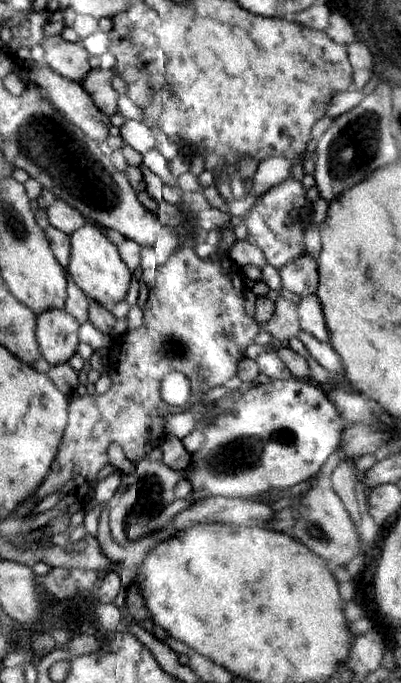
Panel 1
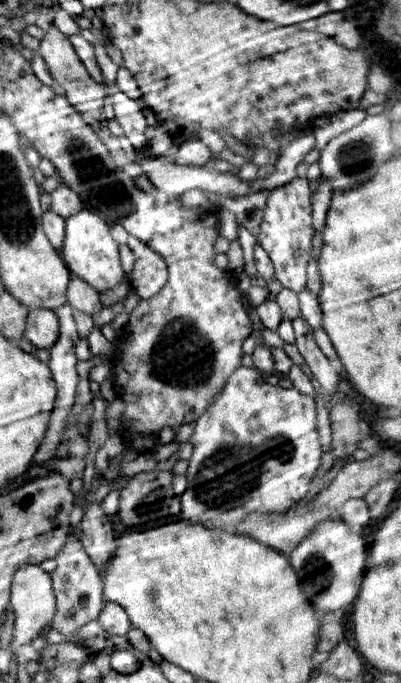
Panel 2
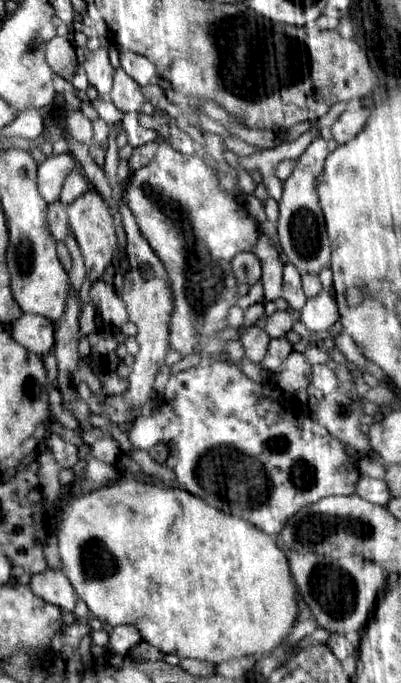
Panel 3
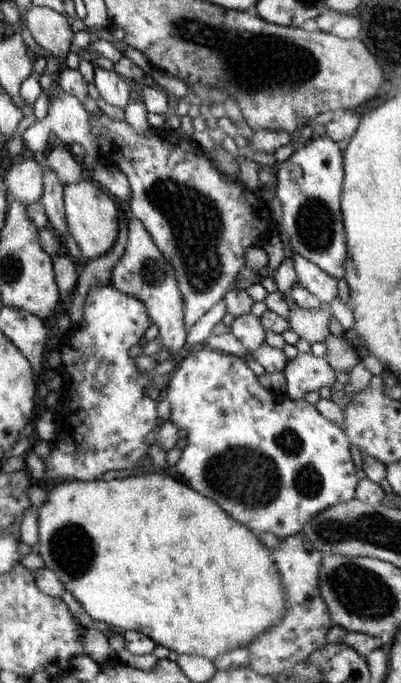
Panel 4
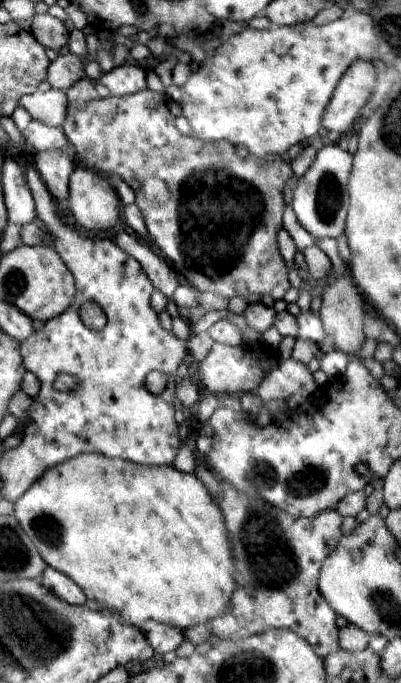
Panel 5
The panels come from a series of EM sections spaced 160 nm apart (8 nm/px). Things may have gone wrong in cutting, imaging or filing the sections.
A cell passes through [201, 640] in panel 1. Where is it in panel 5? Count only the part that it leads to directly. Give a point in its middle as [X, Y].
[151, 543]

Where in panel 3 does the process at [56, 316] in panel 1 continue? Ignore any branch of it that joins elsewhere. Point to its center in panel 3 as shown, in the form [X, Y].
[36, 333]

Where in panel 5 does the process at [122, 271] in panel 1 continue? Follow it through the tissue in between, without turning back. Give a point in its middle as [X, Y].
[92, 201]

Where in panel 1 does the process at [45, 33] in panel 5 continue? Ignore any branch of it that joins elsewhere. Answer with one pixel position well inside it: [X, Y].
[66, 96]

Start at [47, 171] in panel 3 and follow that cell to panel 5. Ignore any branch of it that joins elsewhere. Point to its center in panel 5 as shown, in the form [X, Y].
[21, 206]

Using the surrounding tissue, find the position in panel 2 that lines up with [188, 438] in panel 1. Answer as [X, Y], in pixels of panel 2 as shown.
[189, 456]

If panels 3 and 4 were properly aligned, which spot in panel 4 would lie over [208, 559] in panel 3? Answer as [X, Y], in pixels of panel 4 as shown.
[205, 563]

